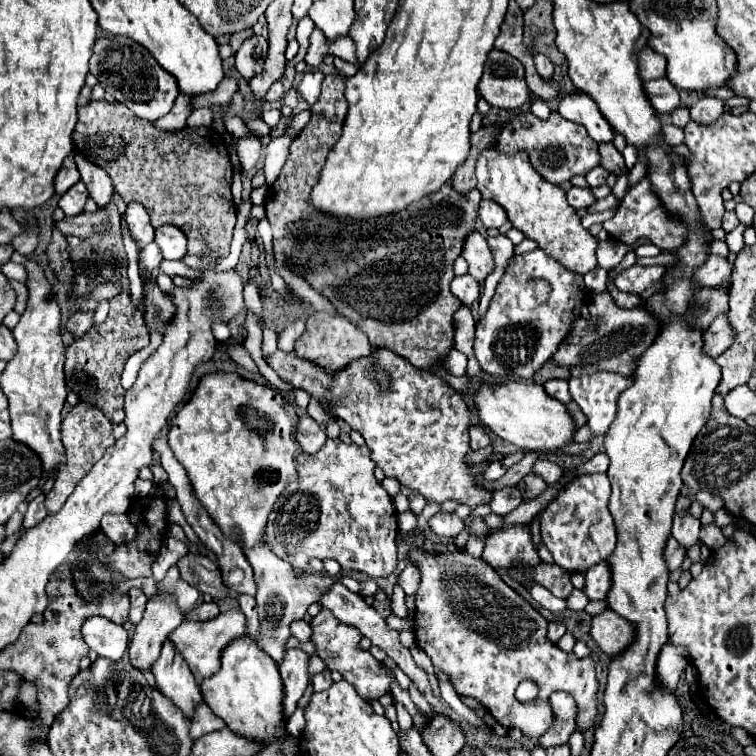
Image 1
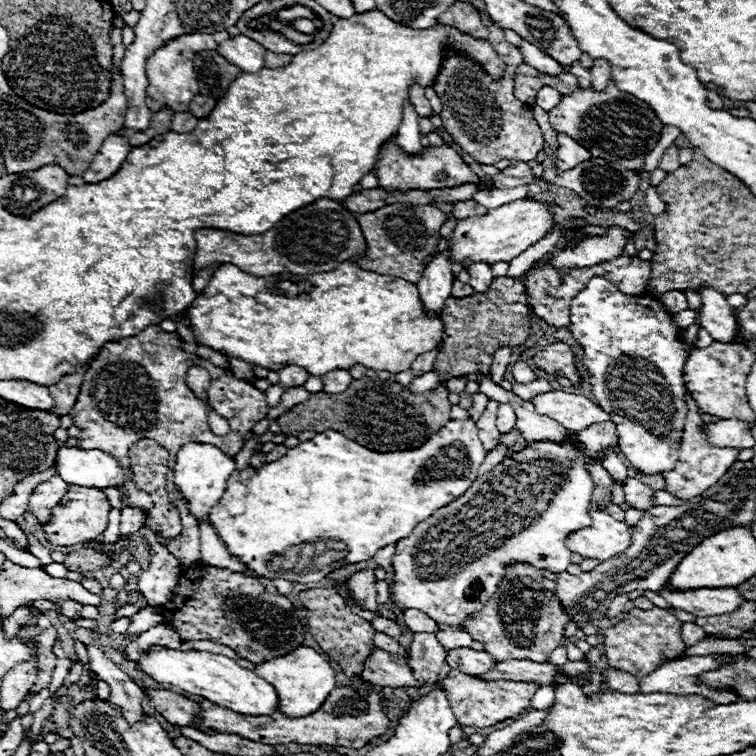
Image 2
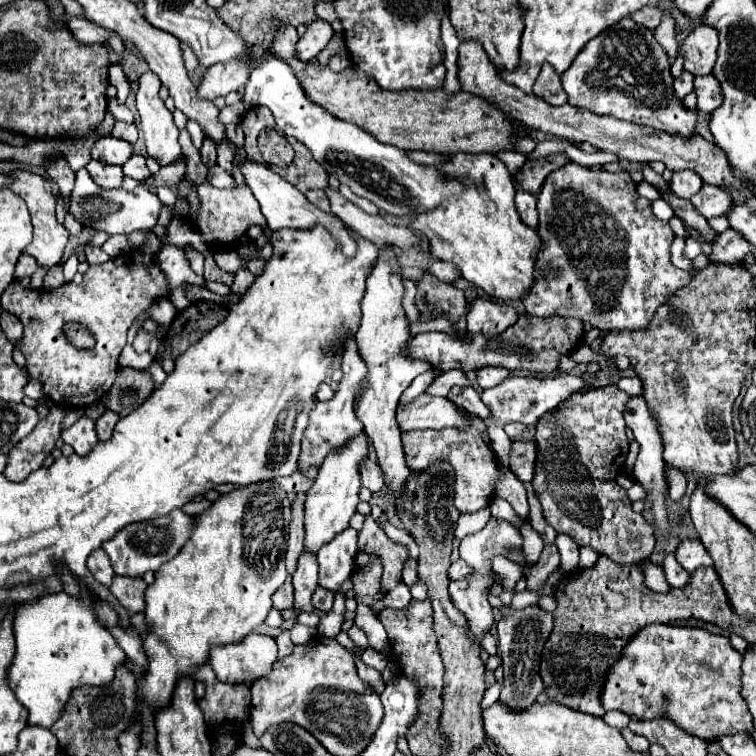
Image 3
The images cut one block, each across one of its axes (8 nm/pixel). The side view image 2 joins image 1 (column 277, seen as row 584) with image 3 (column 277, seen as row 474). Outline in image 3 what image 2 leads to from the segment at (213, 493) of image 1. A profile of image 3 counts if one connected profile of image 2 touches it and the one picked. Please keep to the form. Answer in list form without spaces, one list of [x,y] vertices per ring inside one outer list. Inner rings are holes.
[[[264,480],[264,484],[248,484],[248,486],[240,486],[234,488],[228,494],[220,494],[218,500],[212,502],[212,506],[208,510],[204,510],[202,514],[196,516],[196,526],[194,526],[194,538],[190,536],[190,544],[186,544],[186,548],[182,548],[182,552],[178,552],[178,556],[174,560],[170,560],[168,564],[164,564],[158,572],[156,572],[156,580],[152,586],[148,586],[146,590],[146,620],[152,622],[150,632],[147,632],[143,639],[143,648],[148,656],[148,670],[144,672],[146,676],[140,676],[138,680],[138,692],[142,696],[142,700],[150,706],[150,708],[164,708],[170,702],[170,696],[174,692],[174,686],[180,678],[180,672],[186,674],[194,674],[194,670],[198,668],[198,664],[206,664],[208,662],[208,646],[222,646],[222,644],[234,644],[238,640],[242,640],[246,634],[250,634],[256,626],[260,626],[266,618],[266,614],[272,608],[272,594],[284,584],[288,572],[284,566],[284,554],[288,548],[288,526],[292,520],[292,510],[290,510],[292,502],[288,500],[286,492],[274,484],[274,480]]]

